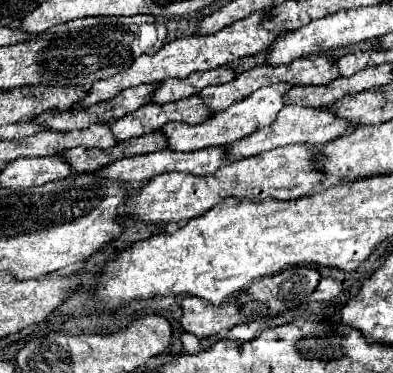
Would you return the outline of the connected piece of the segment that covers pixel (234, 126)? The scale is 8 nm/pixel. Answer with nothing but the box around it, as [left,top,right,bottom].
[162,82,294,152]

